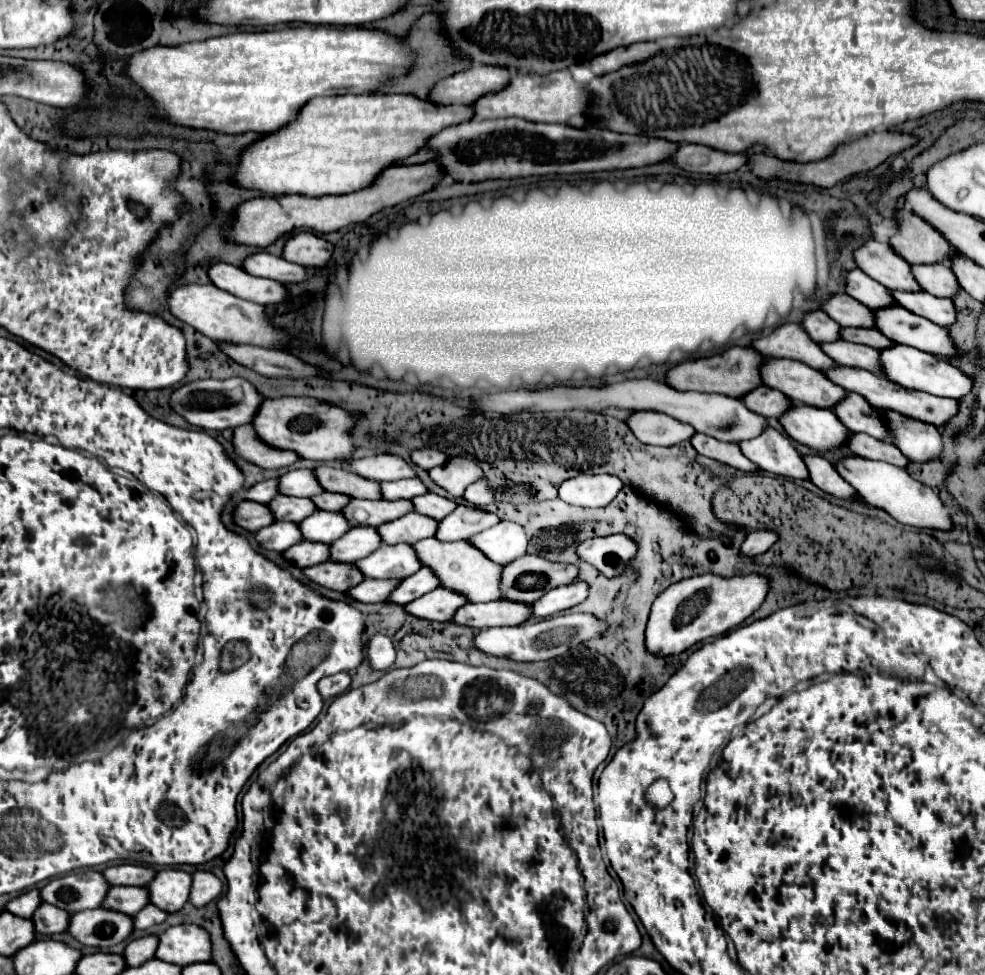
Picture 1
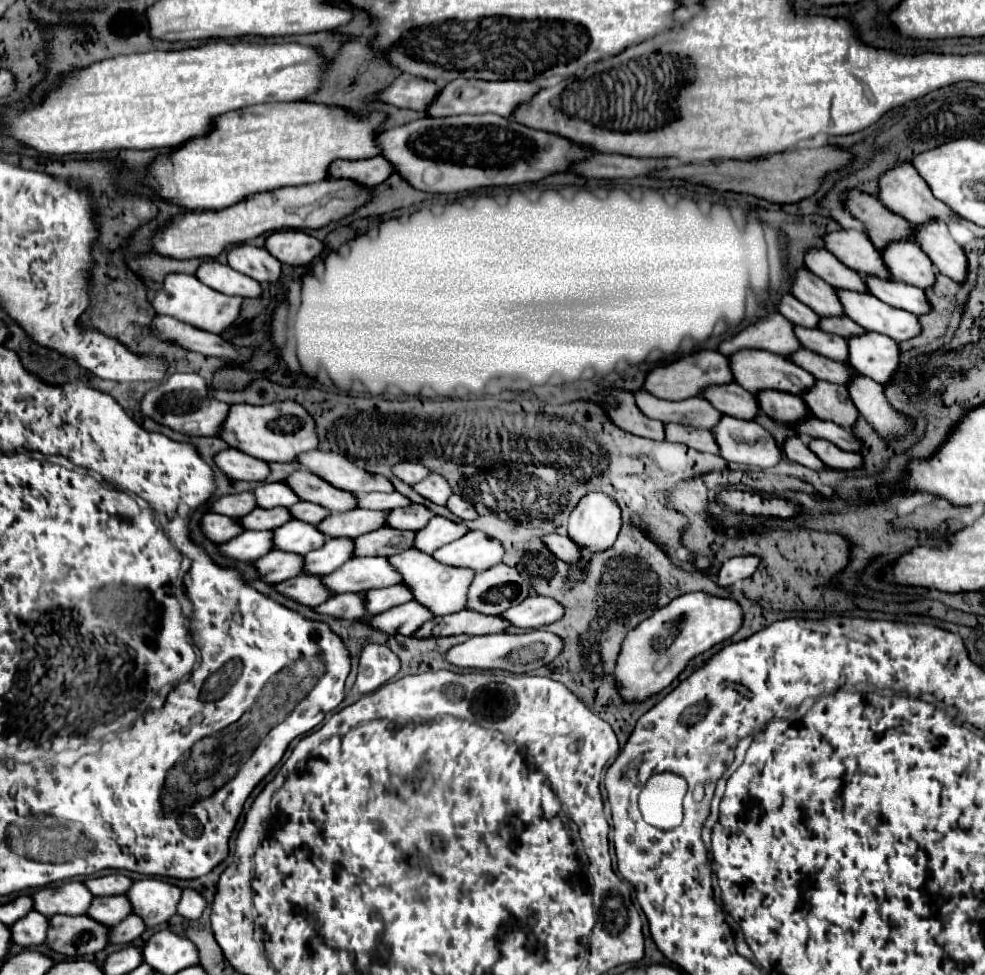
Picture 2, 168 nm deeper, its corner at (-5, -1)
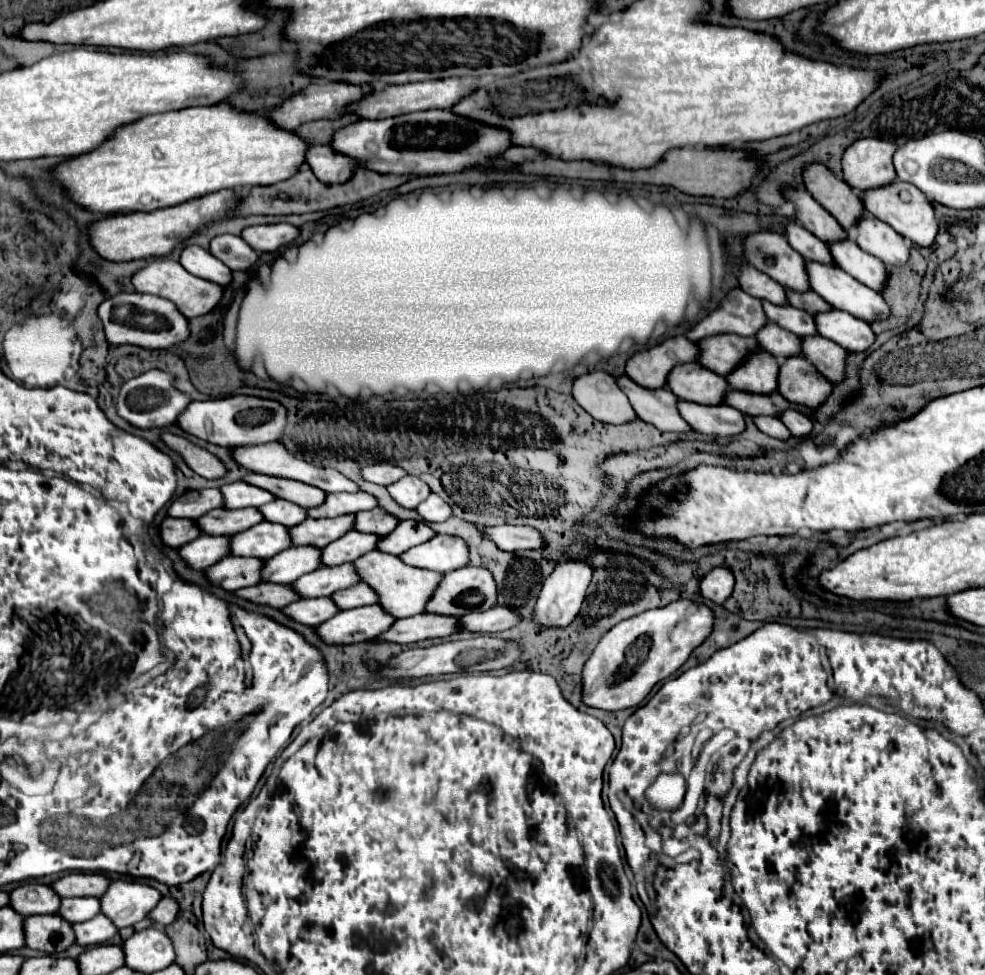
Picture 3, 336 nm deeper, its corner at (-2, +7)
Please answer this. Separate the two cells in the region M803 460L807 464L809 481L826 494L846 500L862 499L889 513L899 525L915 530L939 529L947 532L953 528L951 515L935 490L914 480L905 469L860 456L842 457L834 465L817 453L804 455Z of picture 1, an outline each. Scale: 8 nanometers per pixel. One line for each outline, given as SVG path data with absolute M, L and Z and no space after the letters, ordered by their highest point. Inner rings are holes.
M822 454L804 455L803 460L804 464L807 464L809 481L823 492L839 499L855 501L860 499L858 490L853 489Z
M860 456L842 457L834 463L834 467L838 474L852 485L853 489L858 490L860 499L873 507L886 511L894 520L896 519L899 525L909 526L915 530L939 529L943 532L953 528L951 515L945 509L943 501L939 499L935 490L914 480L905 469Z

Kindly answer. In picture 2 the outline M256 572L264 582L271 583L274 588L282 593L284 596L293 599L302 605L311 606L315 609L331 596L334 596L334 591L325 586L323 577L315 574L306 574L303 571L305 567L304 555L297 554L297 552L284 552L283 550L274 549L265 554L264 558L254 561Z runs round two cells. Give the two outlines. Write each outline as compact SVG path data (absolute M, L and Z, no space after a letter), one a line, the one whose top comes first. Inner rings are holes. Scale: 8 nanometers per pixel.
M274 549L265 554L264 558L254 561L254 566L264 582L276 585L304 573L305 558L297 552Z
M299 574L279 582L274 588L284 596L313 609L334 596L334 591L325 586L323 577L315 574Z

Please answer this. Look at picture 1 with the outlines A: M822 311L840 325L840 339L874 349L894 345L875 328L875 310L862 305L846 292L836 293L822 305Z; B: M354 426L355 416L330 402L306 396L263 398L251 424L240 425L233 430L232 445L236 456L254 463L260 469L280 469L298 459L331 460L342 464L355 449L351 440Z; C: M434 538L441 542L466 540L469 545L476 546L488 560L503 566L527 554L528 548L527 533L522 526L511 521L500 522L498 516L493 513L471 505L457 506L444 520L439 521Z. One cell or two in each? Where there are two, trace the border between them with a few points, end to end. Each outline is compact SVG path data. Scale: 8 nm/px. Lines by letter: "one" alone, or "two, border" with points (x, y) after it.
A: two, border (840, 328), (842, 326), (874, 328)
B: two, border (251, 424), (255, 434), (265, 444), (281, 450), (291, 450), (299, 458)
C: two, border (499, 522), (483, 528), (474, 535), (464, 539)

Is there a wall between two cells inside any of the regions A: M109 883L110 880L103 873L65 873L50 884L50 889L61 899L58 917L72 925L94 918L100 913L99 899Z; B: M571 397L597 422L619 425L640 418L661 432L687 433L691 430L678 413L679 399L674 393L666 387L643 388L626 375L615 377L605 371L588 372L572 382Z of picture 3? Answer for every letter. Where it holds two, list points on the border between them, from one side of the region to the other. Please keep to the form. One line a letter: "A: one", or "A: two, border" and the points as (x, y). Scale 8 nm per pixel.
A: two, border (99, 898), (75, 896), (63, 897), (61, 899)
B: two, border (616, 377), (615, 382), (617, 386), (627, 398), (637, 417)

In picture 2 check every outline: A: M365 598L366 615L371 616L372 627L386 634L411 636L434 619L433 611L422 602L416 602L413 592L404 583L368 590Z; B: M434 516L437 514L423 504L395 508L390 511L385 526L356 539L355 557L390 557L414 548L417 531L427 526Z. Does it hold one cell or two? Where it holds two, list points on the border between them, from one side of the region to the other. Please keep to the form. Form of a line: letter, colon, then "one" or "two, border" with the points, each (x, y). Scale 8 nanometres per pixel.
A: two, border (414, 599), (392, 608), (371, 616)
B: two, border (386, 525), (398, 529), (414, 529), (416, 531)

